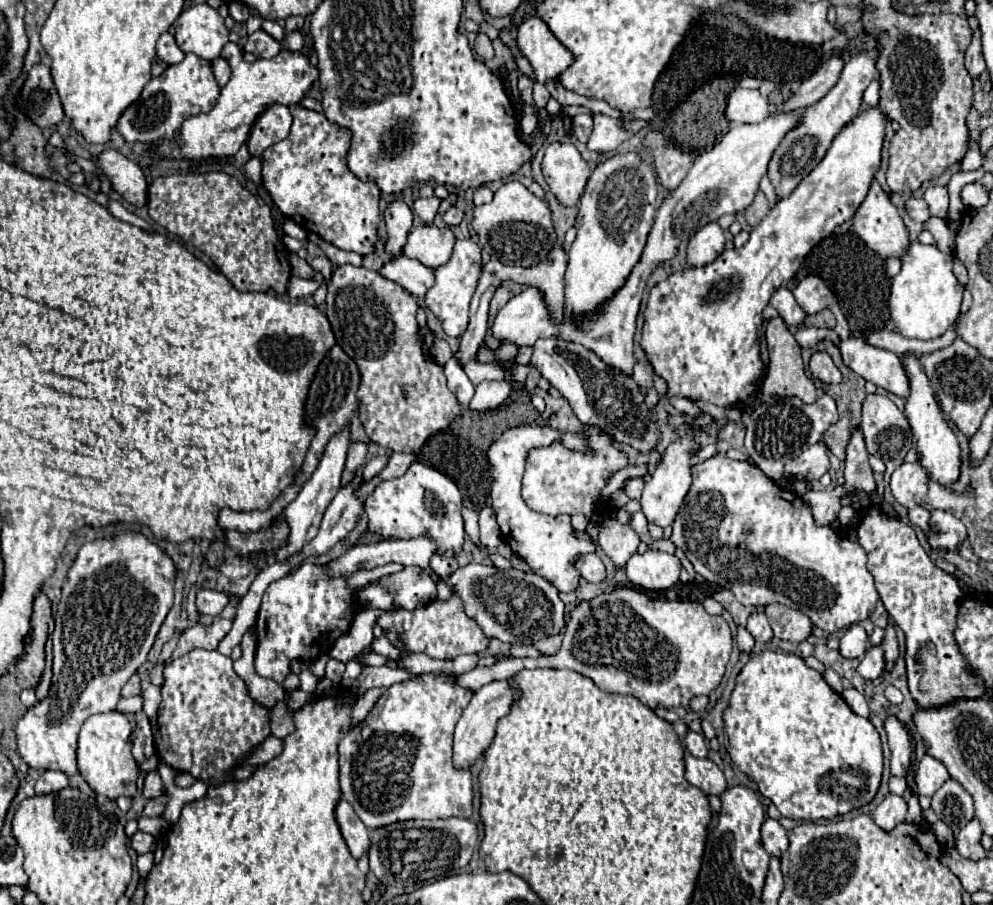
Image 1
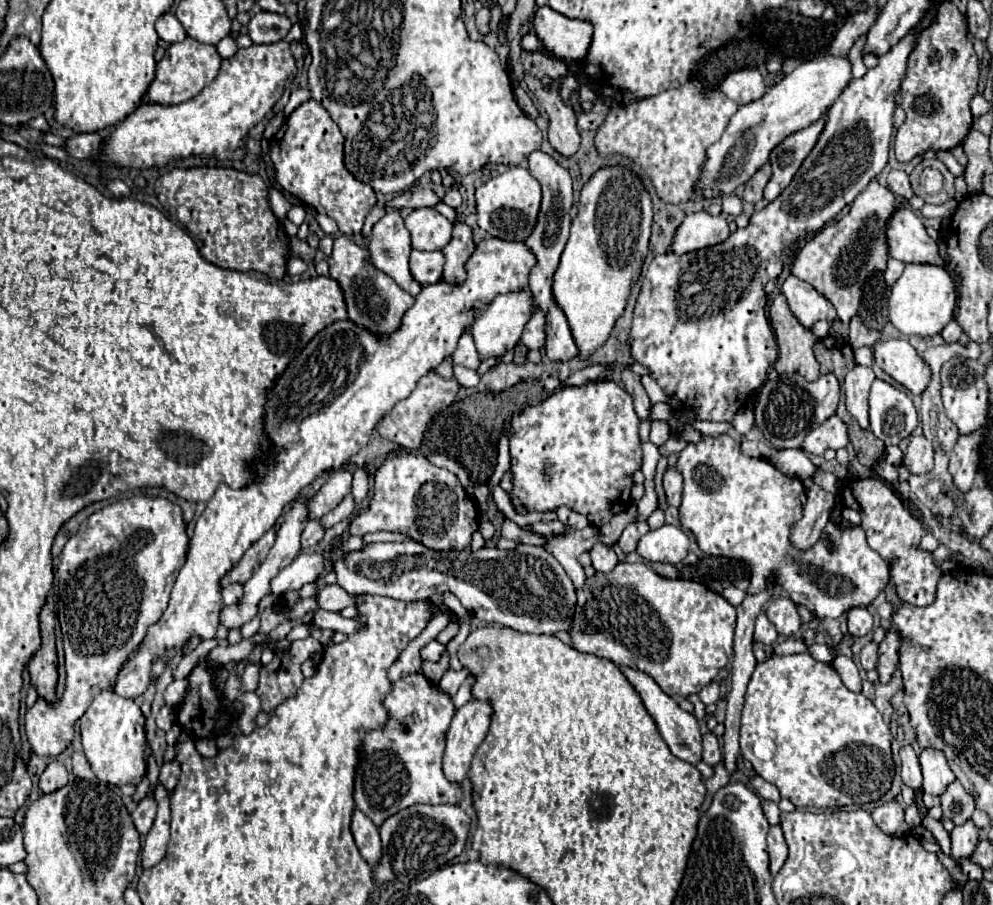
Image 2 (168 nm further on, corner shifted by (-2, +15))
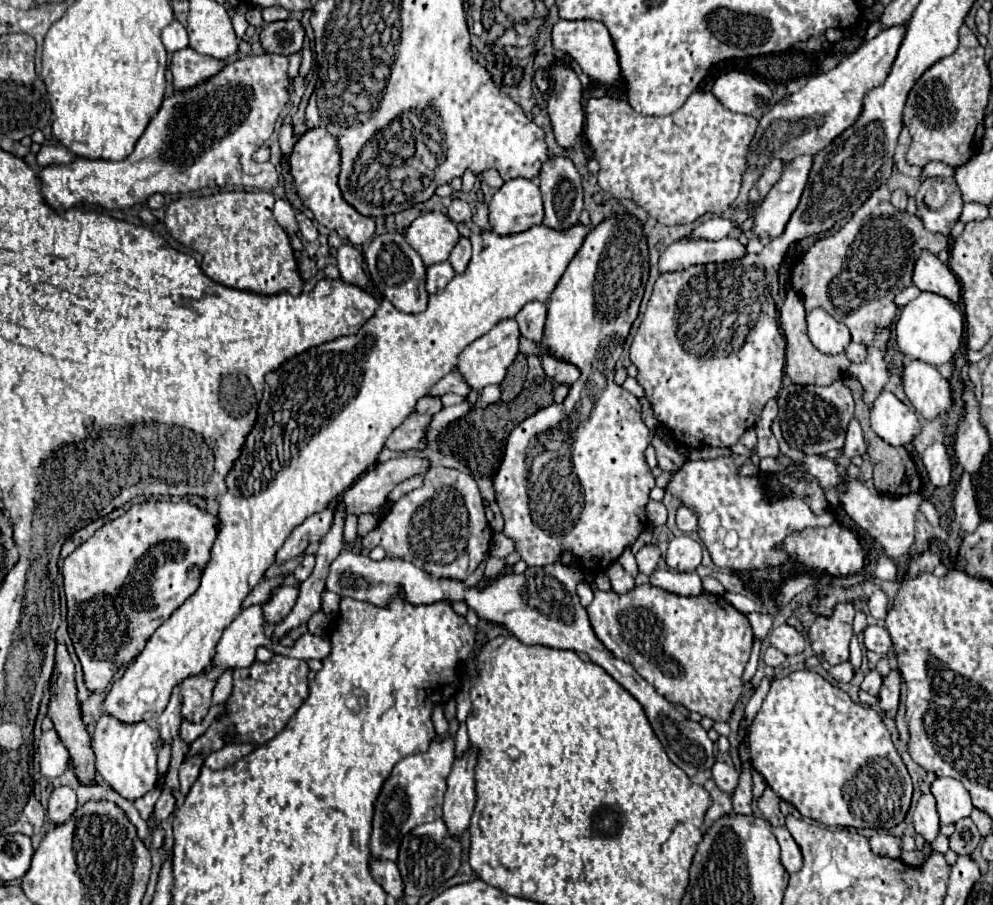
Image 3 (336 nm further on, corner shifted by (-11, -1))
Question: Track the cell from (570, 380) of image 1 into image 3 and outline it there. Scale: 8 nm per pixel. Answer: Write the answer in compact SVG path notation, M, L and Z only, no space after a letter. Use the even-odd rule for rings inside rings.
M530 302L526 304L518 314L516 320L520 324L520 332L524 338L532 340L534 344L542 342L544 336L544 324L546 324L546 304L542 302Z

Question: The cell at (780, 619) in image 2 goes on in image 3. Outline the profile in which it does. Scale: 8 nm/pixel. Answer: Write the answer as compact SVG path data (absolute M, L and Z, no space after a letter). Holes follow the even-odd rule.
M782 624L778 628L774 628L768 636L770 644L776 646L780 652L784 652L786 656L794 656L794 654L802 654L806 648L806 640L804 636L792 628L790 624Z

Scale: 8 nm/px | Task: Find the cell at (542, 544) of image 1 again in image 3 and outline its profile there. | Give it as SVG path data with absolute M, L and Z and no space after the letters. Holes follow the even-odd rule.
M582 580L582 582L578 584L578 596L580 596L580 604L582 604L582 606L588 606L588 604L592 602L592 598L594 598L592 586Z

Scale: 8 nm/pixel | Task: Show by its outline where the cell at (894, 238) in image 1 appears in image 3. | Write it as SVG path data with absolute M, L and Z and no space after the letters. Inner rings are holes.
M922 250L916 264L914 264L914 276L912 282L916 288L942 294L954 302L960 300L960 284L954 272L938 260L936 254Z

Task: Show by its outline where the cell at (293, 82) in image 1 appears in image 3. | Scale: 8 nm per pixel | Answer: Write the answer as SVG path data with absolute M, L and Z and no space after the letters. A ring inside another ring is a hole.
M250 54L242 60L228 62L224 70L210 78L206 84L192 88L190 92L172 92L160 106L158 114L150 120L148 128L136 142L130 156L120 162L112 160L88 160L78 158L66 166L46 166L42 168L40 182L44 200L58 212L72 206L90 204L108 210L130 208L138 202L146 202L148 196L160 194L184 194L200 190L204 186L254 186L258 190L272 190L278 184L278 174L270 162L254 162L252 154L272 136L274 124L286 104L290 102L290 78L288 78L288 58L276 54Z

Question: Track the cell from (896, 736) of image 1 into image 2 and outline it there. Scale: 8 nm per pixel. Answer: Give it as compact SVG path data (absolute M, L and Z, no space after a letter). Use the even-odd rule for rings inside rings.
M911 746L901 748L901 776L903 776L903 784L919 790L921 788L921 766L919 766L919 758L915 754L915 750Z

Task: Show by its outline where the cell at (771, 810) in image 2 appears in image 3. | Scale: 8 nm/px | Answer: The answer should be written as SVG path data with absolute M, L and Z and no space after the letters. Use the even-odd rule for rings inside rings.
M766 788L764 790L764 794L762 794L762 798L758 800L758 808L762 810L762 814L764 814L764 818L776 828L776 826L784 826L784 816L782 816L782 812L780 812L780 808L778 808L778 796L770 790L770 788Z

